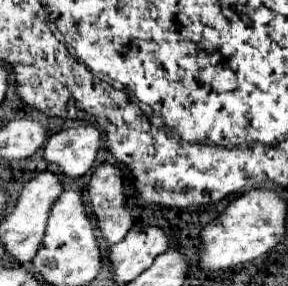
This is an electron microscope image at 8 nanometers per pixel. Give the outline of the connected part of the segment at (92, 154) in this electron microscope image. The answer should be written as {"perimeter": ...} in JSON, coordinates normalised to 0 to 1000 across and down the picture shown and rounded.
{"perimeter":[[[299,434],[181,469],[153,510],[146,552],[194,573],[236,622],[271,622],[319,594],[340,517],[347,462],[319,434]]]}

